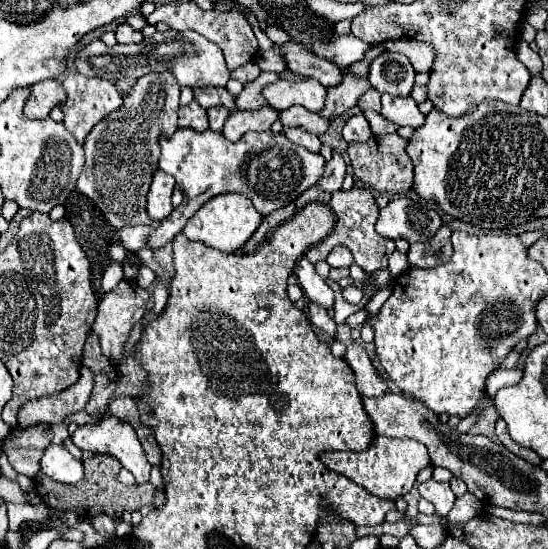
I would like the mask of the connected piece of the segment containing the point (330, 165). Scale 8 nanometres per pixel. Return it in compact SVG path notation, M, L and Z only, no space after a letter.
M333 151L333 157L331 157L331 161L327 161L325 173L323 173L323 177L319 179L319 187L321 187L323 191L327 191L327 193L339 191L343 179L345 179L345 161L343 161L341 153Z

